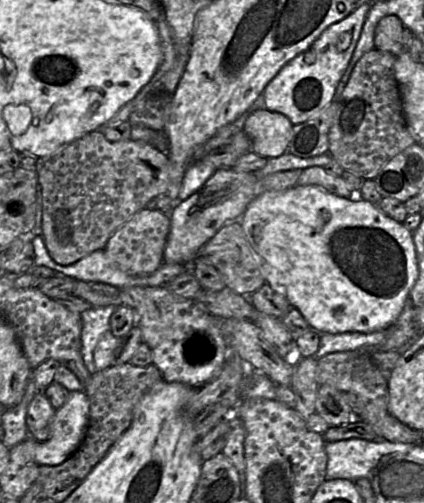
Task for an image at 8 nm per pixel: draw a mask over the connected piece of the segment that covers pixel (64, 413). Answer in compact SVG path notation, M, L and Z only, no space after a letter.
M85 390L70 392L67 402L55 410L49 439L36 442L34 455L39 465L60 465L77 450L89 424L89 406Z

